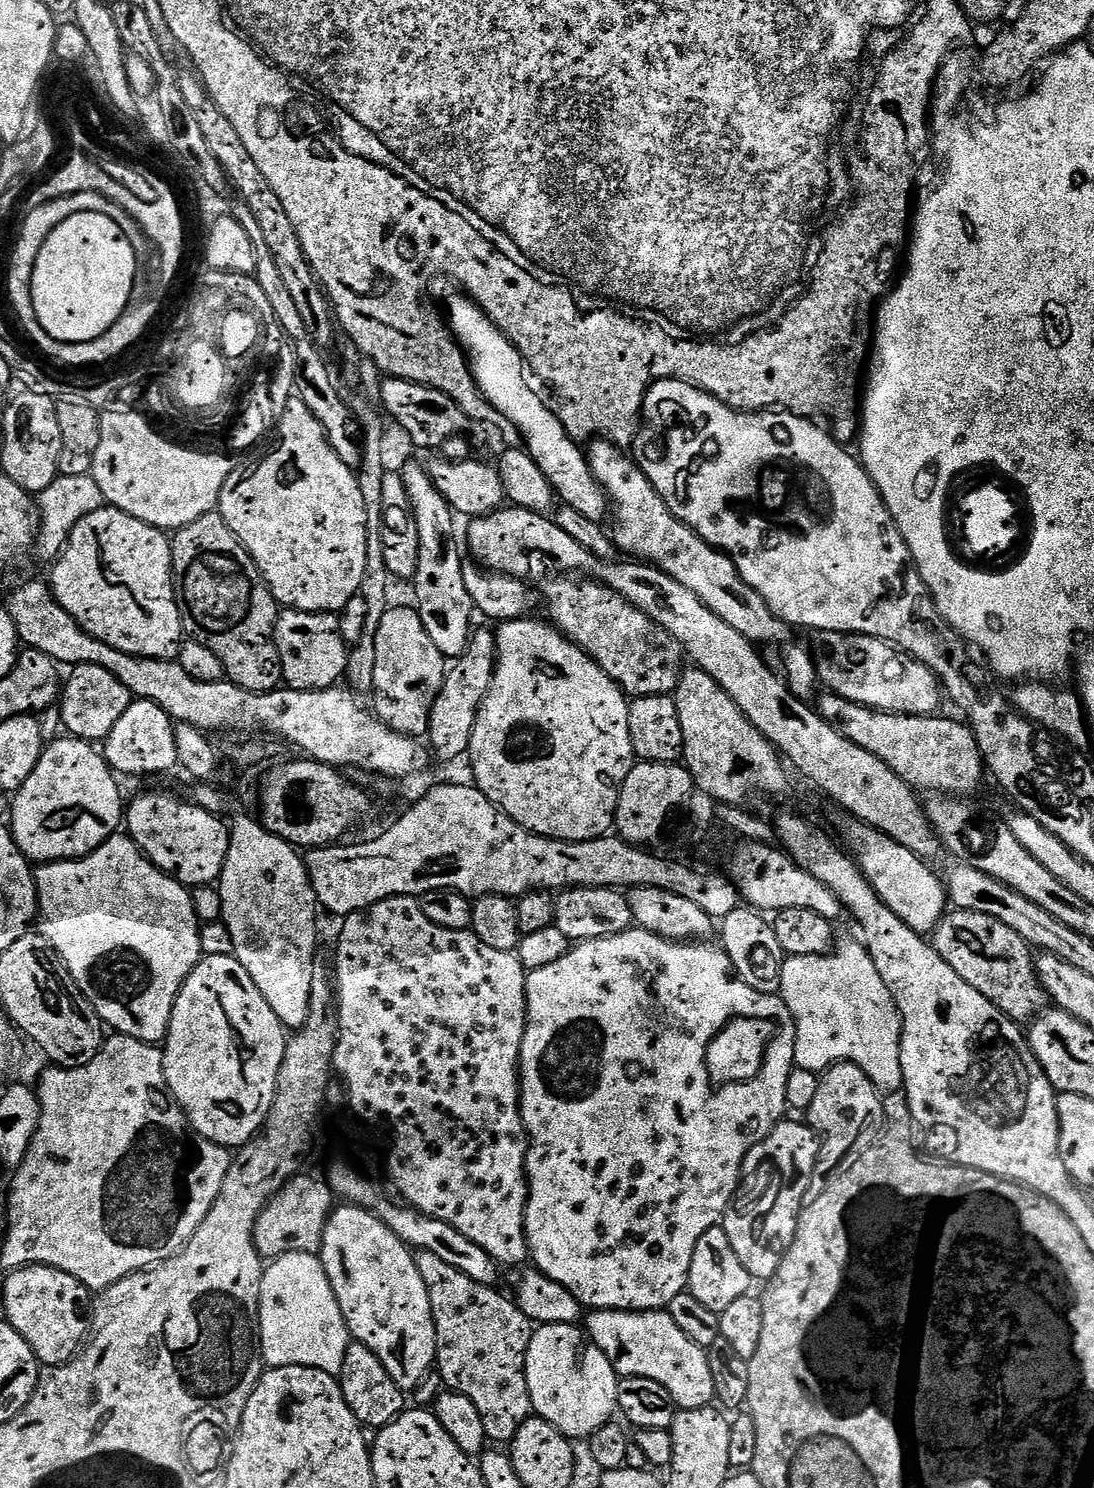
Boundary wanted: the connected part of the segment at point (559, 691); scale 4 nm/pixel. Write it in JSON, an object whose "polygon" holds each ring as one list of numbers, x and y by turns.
{"polygon":[[508,618,503,621,504,624,501,628,495,629,496,634,496,673,492,675,492,681,490,682,490,690,486,694,486,698,482,702,482,706,478,710,476,715,476,721,474,722,474,730,470,734,470,746,466,753,466,760,472,763,472,776,475,787,479,788,482,794,486,794,486,798,490,798,490,802,494,802,499,806,505,814,510,818,514,818,514,822,518,822,526,830,530,830,534,834,539,836,548,836,552,840,597,840,600,836,609,835,613,831,616,822,616,807,618,806,618,798,620,797,620,787,626,782,626,774,630,774,632,765,636,760,636,751,634,746,630,742,630,718,628,717,628,706,630,703,629,697,619,688,613,680,611,680,606,674,606,670,602,670,602,666,598,666,598,662,594,662,594,658,590,658,584,653,577,644,570,639,569,636,565,636,555,624,549,622,547,619,541,618,541,620,530,620,531,618]]}

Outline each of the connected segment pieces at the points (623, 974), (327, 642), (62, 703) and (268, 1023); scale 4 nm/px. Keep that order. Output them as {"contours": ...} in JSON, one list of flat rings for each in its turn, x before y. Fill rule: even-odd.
{"contours":[[[635,926,622,934,579,941,575,946,569,947,566,955,558,958,558,962,550,962,550,966,542,966,542,970,527,973,527,977,528,1011,524,1018,524,1037,520,1047,520,1116,524,1120,524,1130,533,1145,536,1143,548,1152,557,1152,560,1156,576,1156,581,1152,588,1156,588,1172,592,1175,527,1177,528,1187,534,1193,529,1195,528,1207,524,1213,524,1232,528,1235,531,1263,554,1282,566,1286,566,1290,570,1290,570,1294,574,1294,574,1298,585,1309,619,1308,641,1312,667,1309,668,1304,688,1287,690,1264,694,1262,698,1240,702,1238,702,1234,706,1234,706,1230,717,1227,723,1221,728,1203,732,1201,736,1188,740,1185,740,1171,746,1154,755,1144,767,1138,776,1124,785,1119,788,1108,786,1082,794,1067,796,1023,792,1020,786,1002,779,995,762,994,740,980,719,943,667,940,664,936],[768,1014,776,1014,780,1018,782,1030,778,1034,778,1040,764,1042,758,1066,750,1066,752,1074,732,1080,721,1076,714,1078,713,1065,708,1061,708,1047,719,1038,720,1031,735,1020,743,1022],[559,1192,572,1192,573,1200,552,1201],[583,1196,592,1199,588,1208,584,1208]],[[284,610,276,618,276,649,282,662,284,684,294,690,313,692,337,687,348,671,349,645,340,633,340,622,326,612]],[[77,664,69,672,72,673,69,676,67,673,58,701,66,733,75,739,89,742,107,740,110,730,114,730,114,725,118,723,118,718,122,718,122,714,126,714,132,705,132,691,122,686,122,682,118,682,118,678,102,666]],[[235,955,204,956,196,965,196,969,186,978,182,990,176,995,170,1026,162,1040,164,1073,168,1083,168,1091,172,1093,173,1100,180,1105,181,1112,187,1116,189,1122,192,1123,193,1130,199,1136,215,1144,221,1144,226,1149,239,1150,253,1139,268,1121,276,1093,278,1070,282,1066,282,1058,286,1054,287,1045,288,1036,283,1022,278,1018,278,1014,274,1014,274,1010,270,1010,270,1002,266,1002,266,998,262,998,262,990,258,990,258,986,254,986,254,978,250,978,250,974,246,974,246,966,242,966,242,962,238,962]]]}

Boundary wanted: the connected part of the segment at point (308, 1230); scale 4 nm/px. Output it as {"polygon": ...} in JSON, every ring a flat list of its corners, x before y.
{"polygon":[[298,1174,288,1180,259,1216,255,1226,255,1244,263,1259,273,1260,294,1252,317,1255,324,1244,328,1217,334,1208,334,1194,327,1181,304,1175]]}

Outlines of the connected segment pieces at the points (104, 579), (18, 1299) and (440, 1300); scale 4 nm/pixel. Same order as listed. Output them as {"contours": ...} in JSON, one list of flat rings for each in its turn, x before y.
{"contours":[[[103,506,93,513,86,514,77,525,74,526,69,534,68,543,65,545,63,552,60,553,56,564,52,568,52,580,50,587,55,598,61,606,70,613,81,628,96,640,106,642,106,646,114,646,114,650,122,650,131,656,138,656,142,660,176,660,180,654,180,646,186,639,184,630,184,620,180,617,180,601,178,599,178,588,174,583,174,573,172,570,172,541,161,529,150,526,130,514,111,506]],[[45,1264,13,1268,7,1275,4,1280,3,1315,8,1325,26,1338,41,1365,66,1364,75,1358,90,1336,90,1309,94,1296,89,1288,78,1278]],[[417,1251,415,1253,416,1265,418,1266,418,1274,422,1274,422,1278,428,1287,428,1297,430,1298,430,1306,432,1307,432,1317,436,1323,436,1363,435,1367,440,1368,440,1376,444,1379,443,1387,445,1389,460,1392,466,1398,470,1398,470,1402,474,1402,474,1406,478,1406,478,1414,482,1414,482,1426,486,1430,488,1440,494,1442,497,1440,497,1445,507,1445,518,1434,518,1430,522,1430,522,1426,527,1420,533,1419,534,1413,532,1410,532,1402,530,1400,530,1390,526,1378,526,1358,528,1347,532,1341,532,1333,534,1325,531,1320,526,1318,526,1314,522,1314,522,1310,517,1306,515,1299,503,1296,491,1284,483,1284,482,1282,474,1282,474,1278,470,1278,466,1274,462,1274,462,1270,454,1270,454,1266,446,1266,446,1262,442,1262,442,1258,438,1258,438,1254,430,1254,429,1252]]]}

